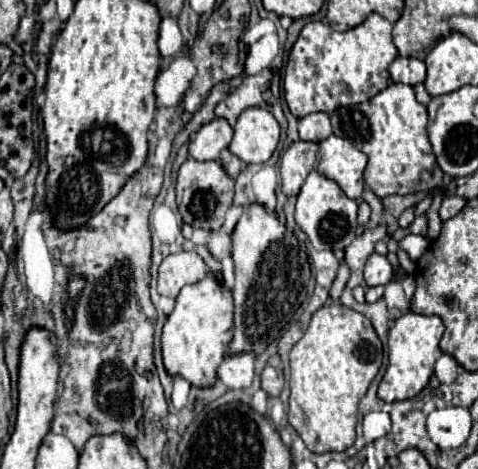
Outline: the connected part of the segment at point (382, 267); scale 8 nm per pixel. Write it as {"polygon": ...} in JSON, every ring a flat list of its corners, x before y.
{"polygon":[[370,254,366,268,364,268,364,280,368,286,378,286,378,284,388,284,394,278,394,268,388,262,386,256,382,254]]}

